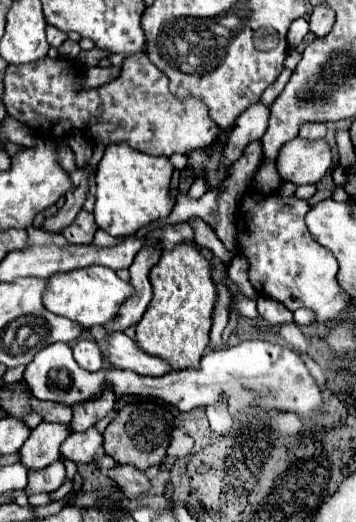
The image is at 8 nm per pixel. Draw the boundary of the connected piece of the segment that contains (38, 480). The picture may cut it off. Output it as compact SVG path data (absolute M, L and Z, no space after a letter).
M61 460L53 462L51 466L45 466L43 470L29 470L27 494L53 492L63 484L63 480L65 480L65 466Z

